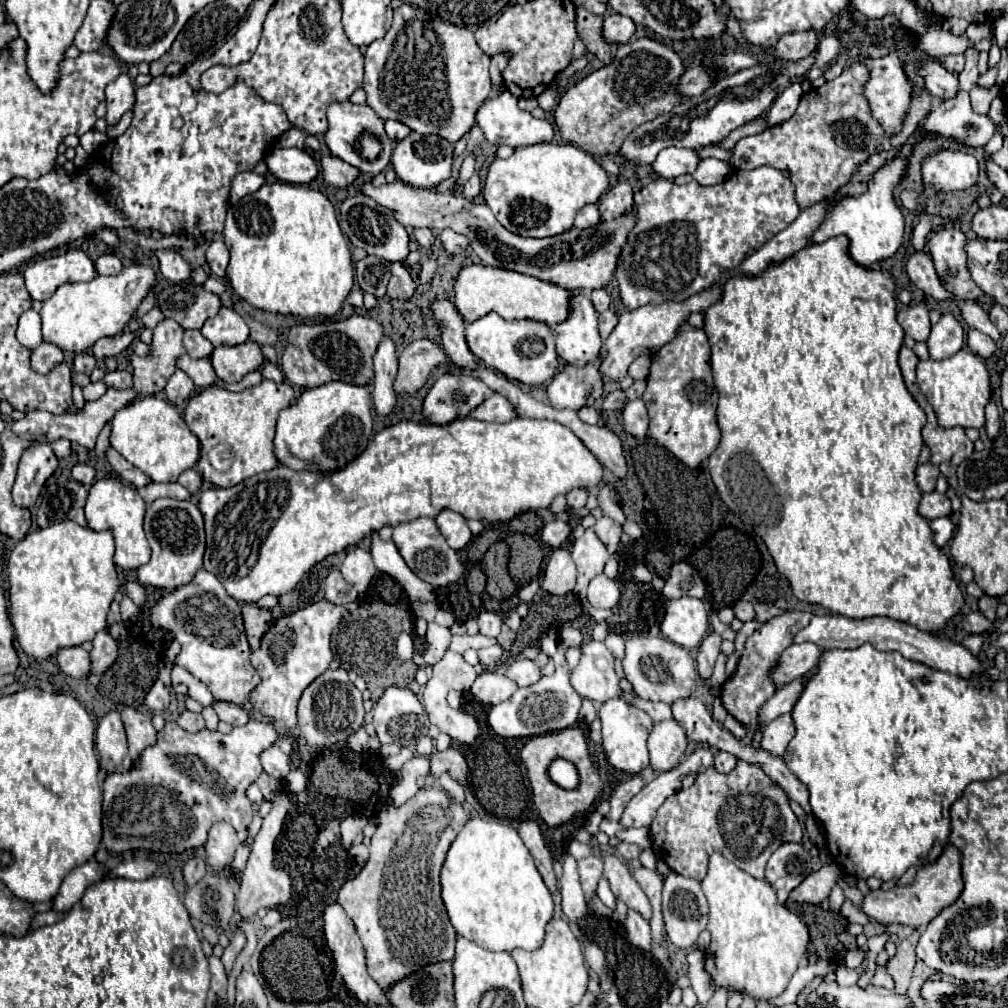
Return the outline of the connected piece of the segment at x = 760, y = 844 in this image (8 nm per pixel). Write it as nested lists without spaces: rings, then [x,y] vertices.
[[[738,762],[730,774],[706,768],[690,788],[670,796],[650,824],[650,836],[656,858],[686,878],[704,880],[712,852],[720,852],[754,878],[764,878],[764,866],[780,844],[802,842],[802,824],[790,810],[786,792],[760,766]]]

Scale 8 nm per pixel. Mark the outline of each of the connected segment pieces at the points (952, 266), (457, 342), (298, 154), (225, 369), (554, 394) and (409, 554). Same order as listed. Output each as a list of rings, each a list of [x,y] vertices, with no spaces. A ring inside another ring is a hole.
[[[956,226],[938,228],[928,236],[928,250],[934,260],[934,268],[938,276],[946,278],[946,290],[958,298],[978,300],[982,290],[968,276],[964,244],[966,236]]]
[[[436,298],[432,300],[430,310],[436,324],[440,326],[440,338],[450,360],[454,364],[472,368],[472,364],[476,364],[476,358],[472,356],[472,352],[468,352],[464,340],[464,320],[460,320],[456,308],[452,308],[452,302],[448,302],[446,298]]]
[[[272,148],[266,162],[278,180],[290,184],[310,184],[320,172],[312,154],[300,148]]]
[[[244,342],[238,346],[216,346],[212,352],[212,366],[224,382],[238,382],[252,370],[258,370],[264,362],[262,350],[256,342]]]
[[[604,350],[594,362],[588,362],[584,368],[576,364],[566,364],[546,388],[550,404],[554,408],[580,410],[584,406],[594,406],[604,398],[604,376],[600,366],[604,362]]]
[[[418,518],[418,520],[394,526],[392,540],[394,540],[400,556],[408,564],[408,568],[420,580],[424,580],[432,586],[448,586],[464,576],[464,564],[462,564],[458,552],[448,546],[448,542],[444,540],[442,532],[438,530],[434,518]]]

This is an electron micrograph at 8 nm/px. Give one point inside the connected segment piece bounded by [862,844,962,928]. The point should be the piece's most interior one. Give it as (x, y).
(937, 884)

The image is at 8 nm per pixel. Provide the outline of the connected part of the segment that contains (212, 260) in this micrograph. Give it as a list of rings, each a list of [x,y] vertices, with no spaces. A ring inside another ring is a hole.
[[[216,238],[208,246],[206,260],[208,260],[208,266],[210,266],[210,270],[212,270],[212,274],[216,278],[224,278],[226,276],[226,266],[228,266],[228,260],[230,260],[230,252],[226,250],[222,238]]]

